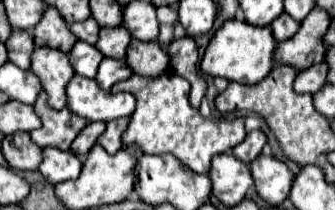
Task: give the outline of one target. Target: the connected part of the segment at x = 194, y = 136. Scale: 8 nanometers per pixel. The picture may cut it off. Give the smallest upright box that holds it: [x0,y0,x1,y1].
[111,71,247,173]

